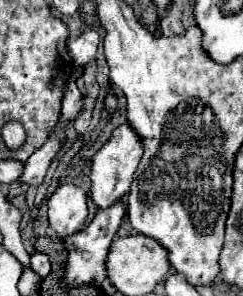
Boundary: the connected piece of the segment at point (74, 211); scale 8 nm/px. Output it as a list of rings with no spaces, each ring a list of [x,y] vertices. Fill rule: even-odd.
[[[74,184],[60,186],[48,198],[48,222],[50,228],[62,238],[68,240],[76,232],[86,226],[88,206],[86,206],[86,192]]]

